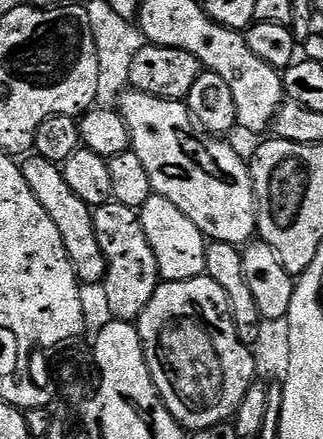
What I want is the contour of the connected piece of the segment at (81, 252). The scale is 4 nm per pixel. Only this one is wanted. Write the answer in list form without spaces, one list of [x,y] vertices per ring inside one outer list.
[[[30,154],[21,161],[20,167],[24,174],[24,182],[28,182],[28,190],[44,206],[44,214],[56,222],[56,230],[60,230],[60,238],[64,242],[64,250],[68,250],[68,258],[72,270],[76,274],[79,285],[86,284],[101,285],[106,279],[106,259],[104,250],[100,250],[100,242],[96,238],[96,226],[94,225],[94,214],[90,205],[80,202],[76,193],[64,182],[64,174],[61,167],[48,158],[37,154]]]

